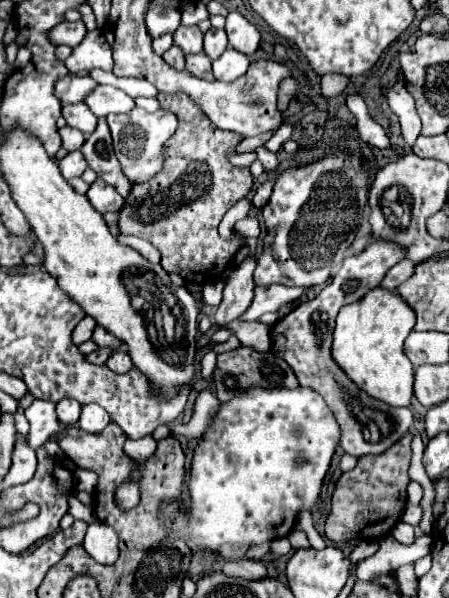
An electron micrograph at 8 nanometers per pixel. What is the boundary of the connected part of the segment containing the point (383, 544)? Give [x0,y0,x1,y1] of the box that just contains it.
[357,534,431,580]

